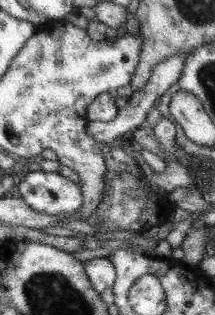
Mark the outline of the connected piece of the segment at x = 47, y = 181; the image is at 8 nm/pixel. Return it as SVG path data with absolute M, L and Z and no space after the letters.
M56 171L28 172L18 187L20 199L37 213L67 214L78 211L82 204L80 187Z

